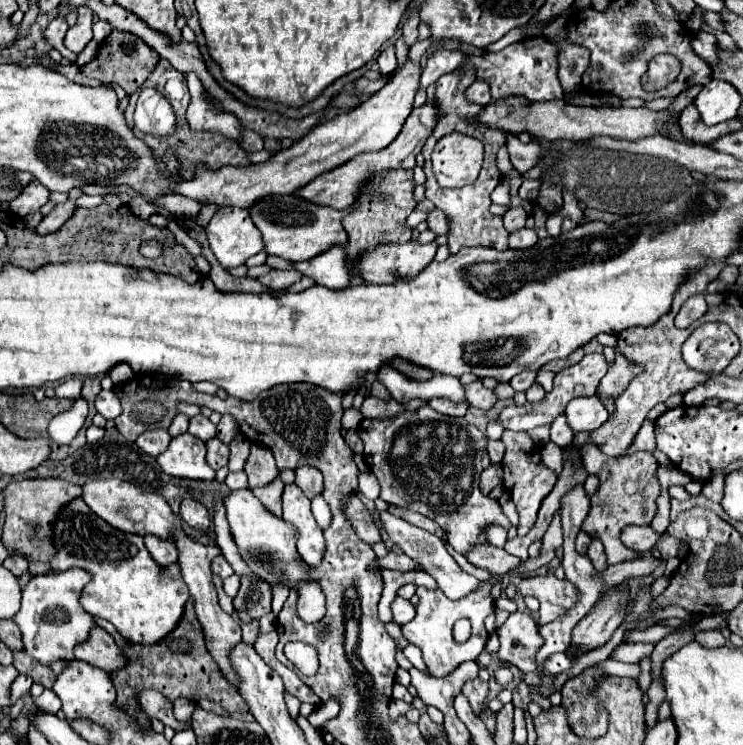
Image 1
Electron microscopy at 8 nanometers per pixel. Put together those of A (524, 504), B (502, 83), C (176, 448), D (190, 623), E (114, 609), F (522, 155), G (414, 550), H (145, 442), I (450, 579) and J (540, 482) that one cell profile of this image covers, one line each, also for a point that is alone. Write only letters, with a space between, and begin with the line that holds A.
A J
B
C
D
E
F
G I
H

